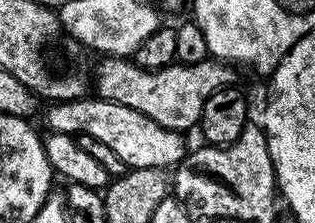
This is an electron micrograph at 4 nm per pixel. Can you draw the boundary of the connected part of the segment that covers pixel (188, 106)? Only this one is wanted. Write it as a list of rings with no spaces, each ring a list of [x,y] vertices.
[[[114,57],[96,69],[97,96],[103,101],[119,101],[124,107],[132,107],[132,111],[140,111],[148,115],[160,127],[187,131],[199,124],[204,111],[204,103],[208,103],[208,95],[233,86],[235,70],[231,66],[217,60],[207,59],[191,65],[165,65],[163,69],[142,69],[126,57]]]

